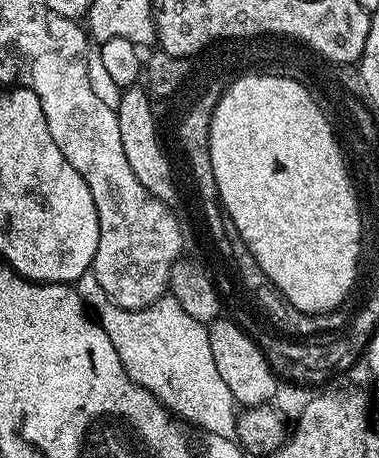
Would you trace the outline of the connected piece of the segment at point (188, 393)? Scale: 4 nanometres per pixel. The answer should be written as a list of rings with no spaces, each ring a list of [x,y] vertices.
[[[92,271],[83,274],[76,281],[75,288],[81,300],[91,310],[92,316],[103,327],[103,331],[107,331],[107,339],[111,339],[111,347],[115,347],[119,363],[123,363],[126,375],[135,384],[151,391],[151,395],[158,397],[161,404],[182,421],[188,421],[189,424],[211,431],[215,435],[233,437],[236,434],[239,409],[231,391],[227,391],[227,383],[223,383],[219,370],[215,367],[215,358],[211,356],[209,330],[202,322],[191,319],[191,315],[187,315],[187,311],[183,311],[183,307],[179,307],[179,303],[171,295],[163,296],[142,309],[120,309],[109,298],[107,291],[99,287],[99,279],[95,279]]]

